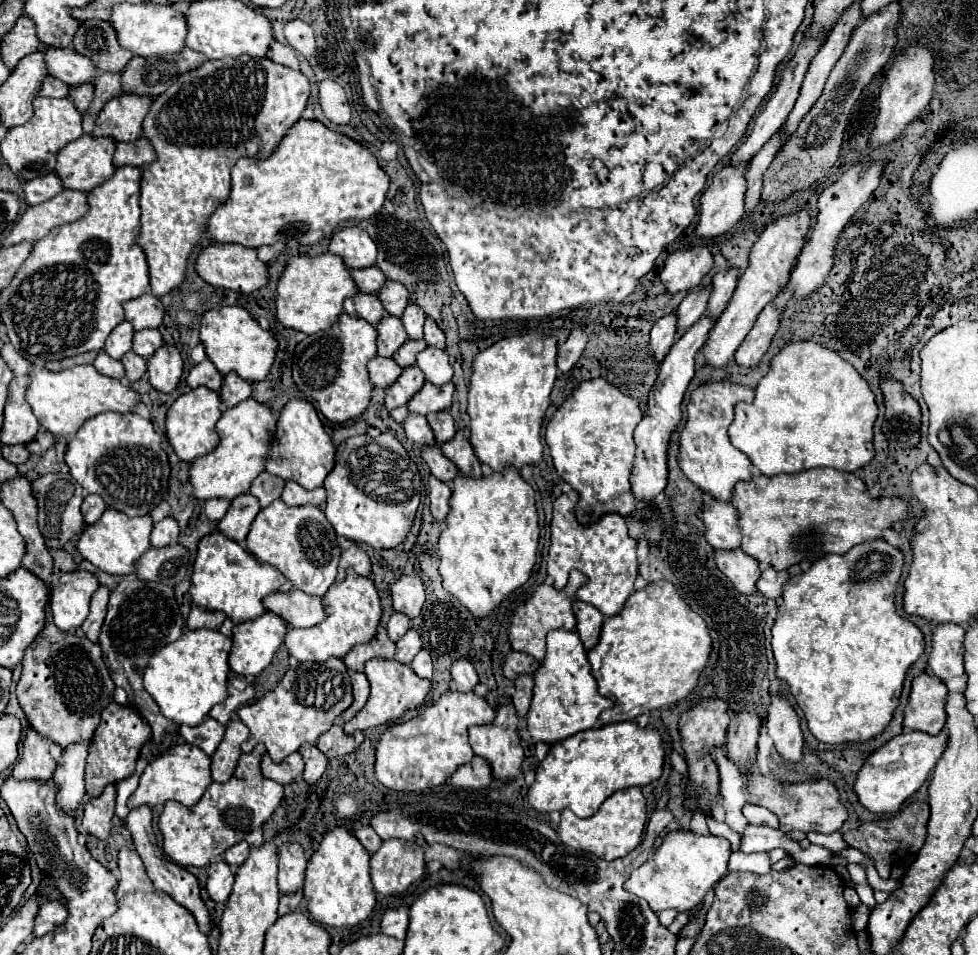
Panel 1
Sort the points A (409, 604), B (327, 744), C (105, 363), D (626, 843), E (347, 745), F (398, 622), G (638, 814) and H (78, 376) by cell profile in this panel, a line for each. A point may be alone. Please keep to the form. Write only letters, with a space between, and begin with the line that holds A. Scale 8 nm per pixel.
A
B E
C
D G
F
H

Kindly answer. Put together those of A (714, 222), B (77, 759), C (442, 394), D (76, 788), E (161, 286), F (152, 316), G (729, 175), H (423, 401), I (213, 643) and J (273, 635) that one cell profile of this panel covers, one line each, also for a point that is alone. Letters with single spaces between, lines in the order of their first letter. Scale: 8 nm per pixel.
A G
B D
C H
E
F
I
J

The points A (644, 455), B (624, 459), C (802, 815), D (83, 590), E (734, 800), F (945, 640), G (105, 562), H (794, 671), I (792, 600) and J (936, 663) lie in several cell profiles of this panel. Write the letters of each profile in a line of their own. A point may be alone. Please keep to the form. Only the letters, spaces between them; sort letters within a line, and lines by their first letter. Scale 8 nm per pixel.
A
B
C
D
E
F J
G
H I

